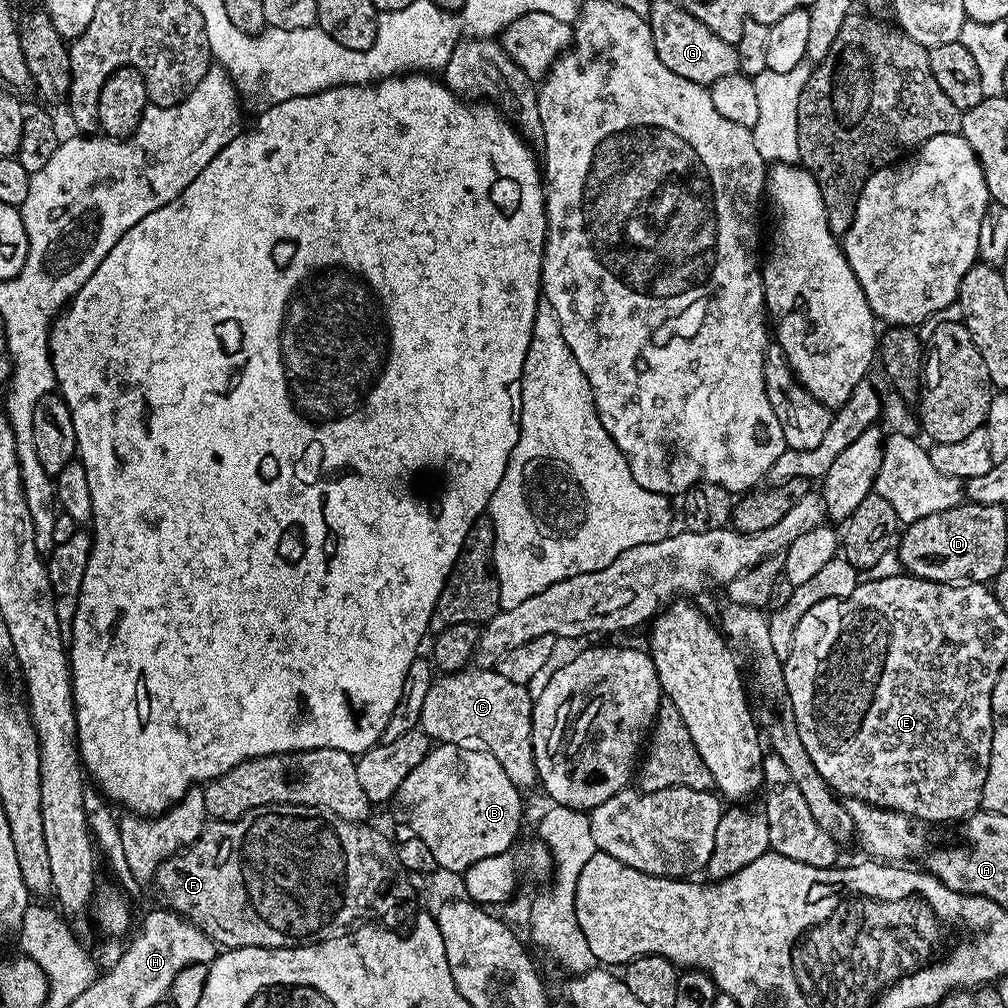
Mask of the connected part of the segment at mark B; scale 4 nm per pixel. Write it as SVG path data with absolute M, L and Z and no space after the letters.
M437 743L429 747L426 758L406 774L406 782L398 786L396 795L390 801L396 824L405 824L430 846L436 859L437 869L445 868L448 872L467 873L474 862L482 858L490 858L494 854L502 854L513 847L516 831L520 828L520 796L521 789L506 778L506 770L494 758L494 754L480 746L464 744Z

